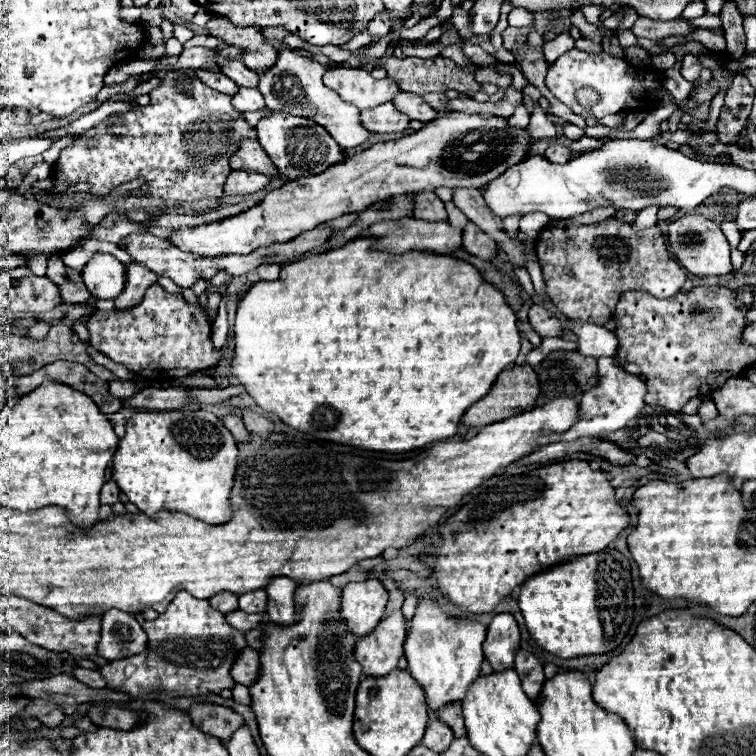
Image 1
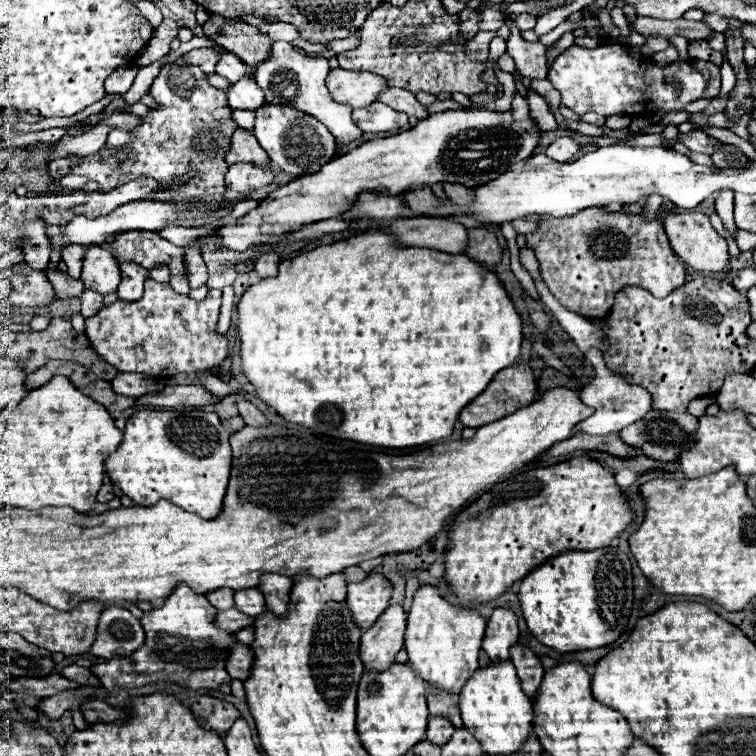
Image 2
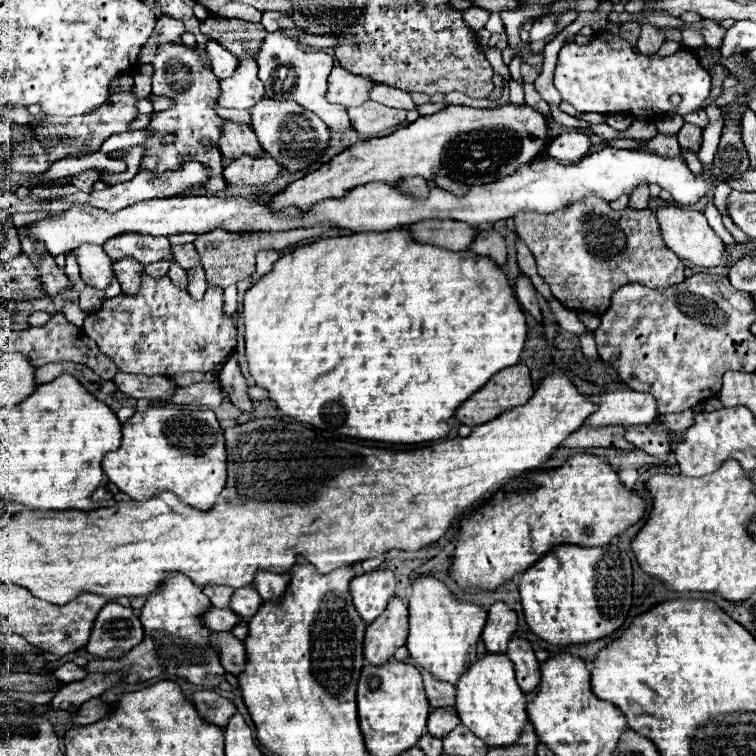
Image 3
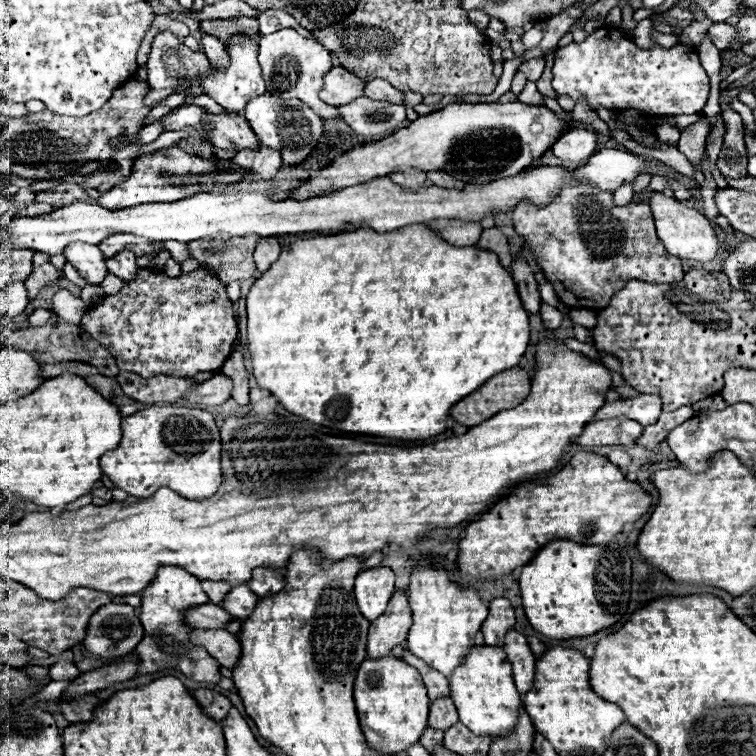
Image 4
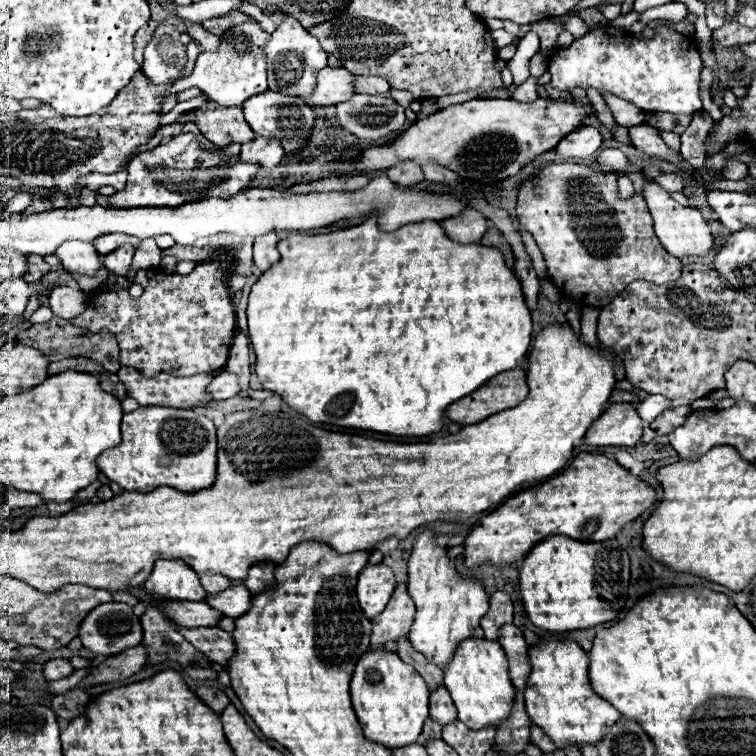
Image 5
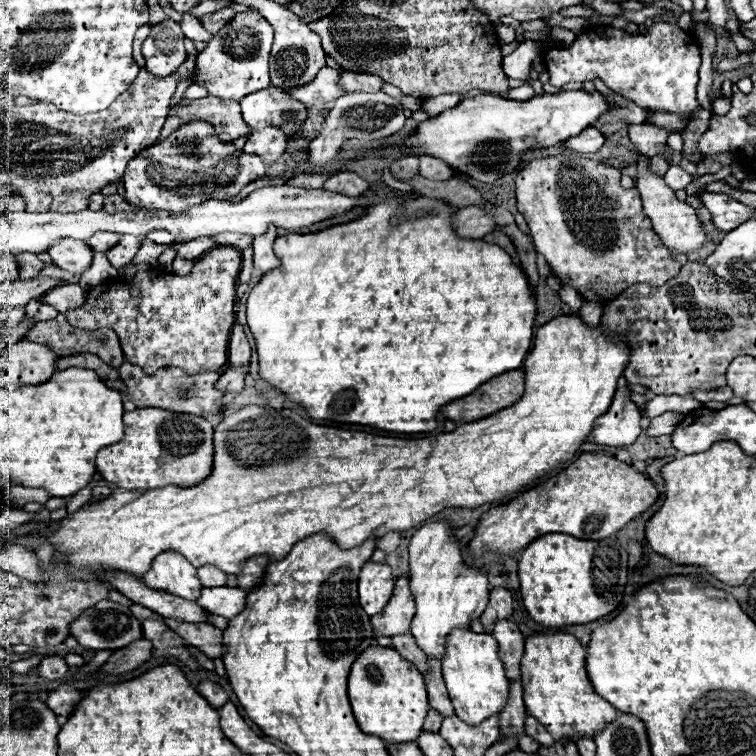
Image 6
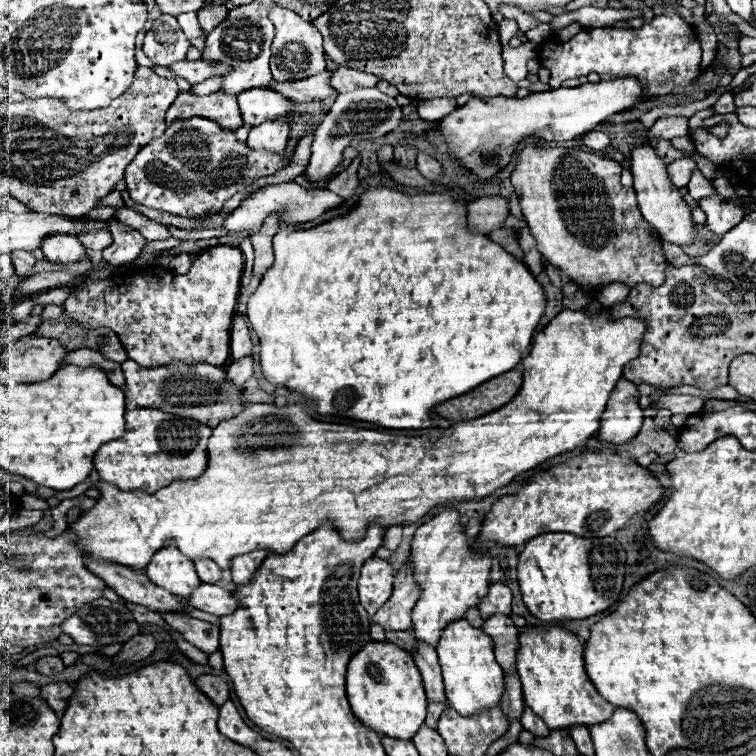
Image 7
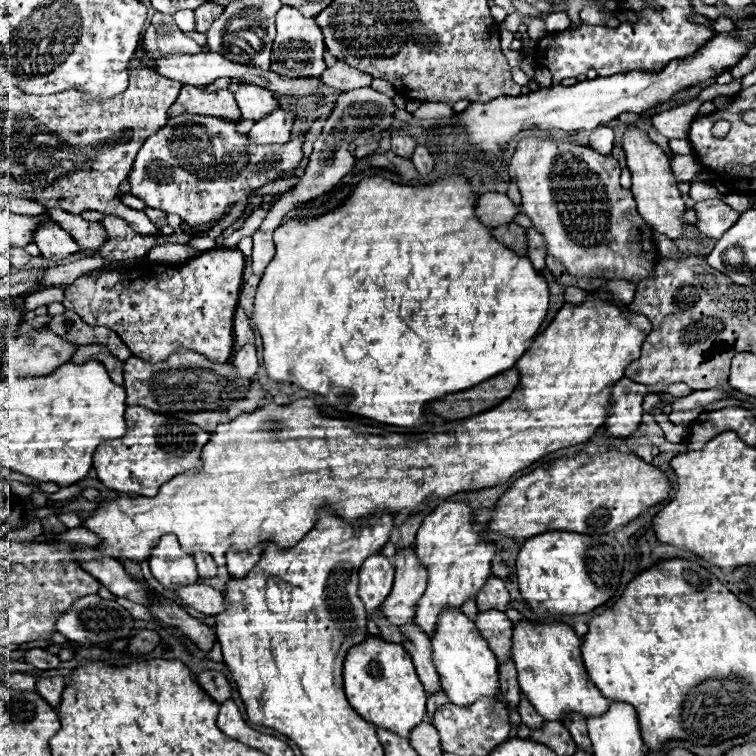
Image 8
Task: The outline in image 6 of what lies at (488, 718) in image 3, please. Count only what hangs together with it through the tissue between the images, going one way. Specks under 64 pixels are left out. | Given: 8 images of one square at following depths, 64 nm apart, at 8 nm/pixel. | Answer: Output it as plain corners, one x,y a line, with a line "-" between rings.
454,630
448,636
446,654
442,658
442,676
454,704
456,716
466,724
480,724
490,716
500,714
508,702
510,680
498,656
498,644
490,634
474,634
470,630

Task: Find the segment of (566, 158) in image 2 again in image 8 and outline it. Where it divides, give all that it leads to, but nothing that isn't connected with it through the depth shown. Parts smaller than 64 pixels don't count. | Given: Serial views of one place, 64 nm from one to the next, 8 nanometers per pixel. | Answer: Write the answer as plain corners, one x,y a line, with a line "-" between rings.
600,126
596,128
592,134
590,134
590,148
600,152
600,154
610,154
612,146
614,146
614,132
612,128
606,128
606,126

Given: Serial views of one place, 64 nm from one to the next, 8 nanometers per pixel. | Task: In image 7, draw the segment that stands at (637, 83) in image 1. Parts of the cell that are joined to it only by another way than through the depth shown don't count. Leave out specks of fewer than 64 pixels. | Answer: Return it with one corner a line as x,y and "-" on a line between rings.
664,6
664,10
664,16
656,16
642,28
584,28
570,42
542,44
538,62
552,72
548,84
552,88
560,88
564,80
596,72
602,80
638,78
644,84
646,104
690,104
688,98
692,96
694,84
700,76
700,40
694,28
674,12
674,6

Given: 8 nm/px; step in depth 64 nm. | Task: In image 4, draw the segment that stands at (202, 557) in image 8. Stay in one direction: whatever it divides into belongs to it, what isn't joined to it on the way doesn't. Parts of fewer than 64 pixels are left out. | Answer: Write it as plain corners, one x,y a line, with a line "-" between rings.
208,580
202,582
202,588
208,594
212,604
222,604
220,600
224,600
226,594
232,590
232,586
228,582
208,582

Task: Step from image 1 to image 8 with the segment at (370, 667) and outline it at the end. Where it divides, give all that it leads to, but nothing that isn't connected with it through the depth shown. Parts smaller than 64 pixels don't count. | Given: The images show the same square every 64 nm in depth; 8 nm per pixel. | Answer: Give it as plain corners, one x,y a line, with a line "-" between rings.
412,548
396,554
396,578
390,596
382,604
382,616
394,624
404,626
414,622
416,602
426,588
426,568
418,564

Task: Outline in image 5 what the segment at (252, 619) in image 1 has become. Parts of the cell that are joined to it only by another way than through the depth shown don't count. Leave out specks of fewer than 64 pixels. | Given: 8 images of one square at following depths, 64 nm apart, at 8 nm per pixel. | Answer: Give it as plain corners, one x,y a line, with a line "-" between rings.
164,602
162,608
176,624
188,628
212,628
218,626
218,620
224,618
220,610
206,602

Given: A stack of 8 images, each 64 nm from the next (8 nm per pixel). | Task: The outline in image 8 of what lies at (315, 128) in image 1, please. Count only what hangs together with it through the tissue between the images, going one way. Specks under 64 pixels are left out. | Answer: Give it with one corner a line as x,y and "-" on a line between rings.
244,84
234,92
234,96
236,96
236,102
240,106
244,120
258,122
264,116
268,116
270,112
274,112
276,108
280,108
276,94
266,88
260,88
260,86

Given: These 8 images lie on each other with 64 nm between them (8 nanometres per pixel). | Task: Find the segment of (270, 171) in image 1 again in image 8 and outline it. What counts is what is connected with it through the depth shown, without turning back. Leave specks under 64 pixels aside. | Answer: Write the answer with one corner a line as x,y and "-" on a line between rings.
182,86
176,102
168,110
168,116
180,114
200,114
200,116
218,116
226,122
240,122
240,110
234,100
234,92
202,92
200,86

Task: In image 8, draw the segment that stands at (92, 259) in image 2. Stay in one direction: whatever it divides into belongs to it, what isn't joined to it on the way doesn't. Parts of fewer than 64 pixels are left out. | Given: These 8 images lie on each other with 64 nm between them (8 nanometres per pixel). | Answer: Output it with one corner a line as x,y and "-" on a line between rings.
48,222
42,228
38,228
38,232
34,234
34,242
40,248
42,256
50,260
62,260
70,254
80,252
76,240
54,222

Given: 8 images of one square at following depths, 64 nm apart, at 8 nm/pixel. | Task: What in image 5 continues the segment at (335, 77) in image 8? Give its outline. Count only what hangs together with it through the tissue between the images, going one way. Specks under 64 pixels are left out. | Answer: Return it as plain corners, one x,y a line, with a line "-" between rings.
358,76
356,78
356,92
358,94
376,94
376,96
384,96
384,98
392,98
390,94
390,84
380,78
380,76

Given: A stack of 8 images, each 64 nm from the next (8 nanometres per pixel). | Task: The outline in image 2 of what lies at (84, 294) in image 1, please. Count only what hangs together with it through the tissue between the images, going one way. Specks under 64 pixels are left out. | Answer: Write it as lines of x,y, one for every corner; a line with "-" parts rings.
50,268
44,270
44,274
48,276
48,280
54,286
54,292
58,298
80,298
84,294
84,284
82,280
76,280
72,276
68,276
66,272
52,272

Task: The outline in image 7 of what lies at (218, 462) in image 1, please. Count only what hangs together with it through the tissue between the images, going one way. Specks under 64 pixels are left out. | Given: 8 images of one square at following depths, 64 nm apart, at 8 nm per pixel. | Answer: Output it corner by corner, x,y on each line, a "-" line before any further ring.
154,408
126,410
124,418
126,436
104,444
94,456
94,466
104,482
116,484
120,490
144,490
152,494
172,480
194,480
204,474
208,466
206,446
212,428

